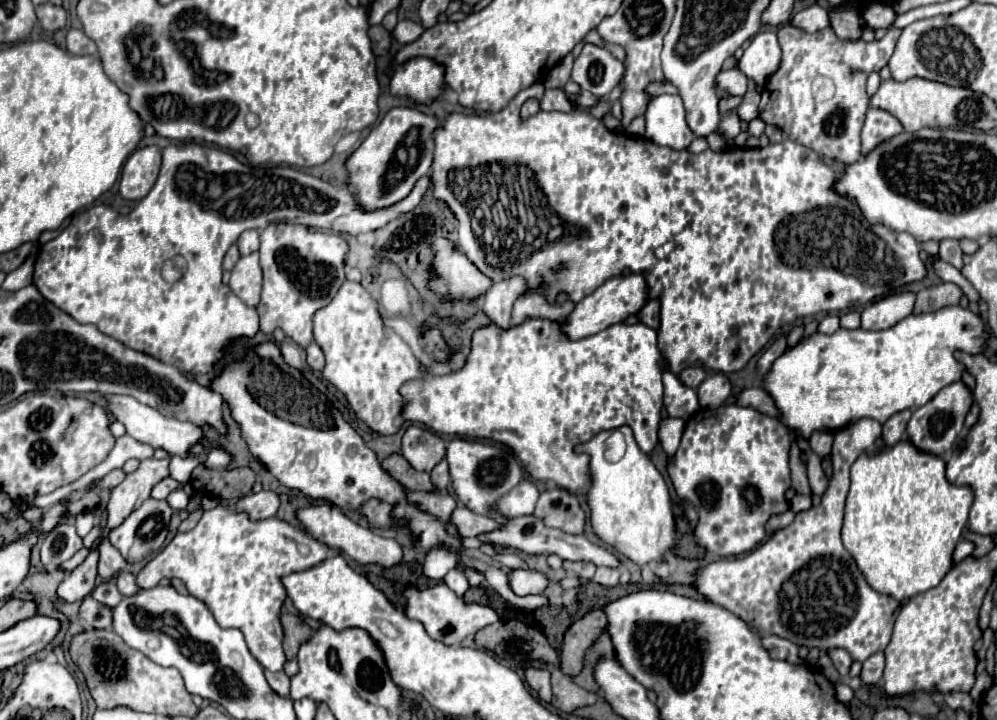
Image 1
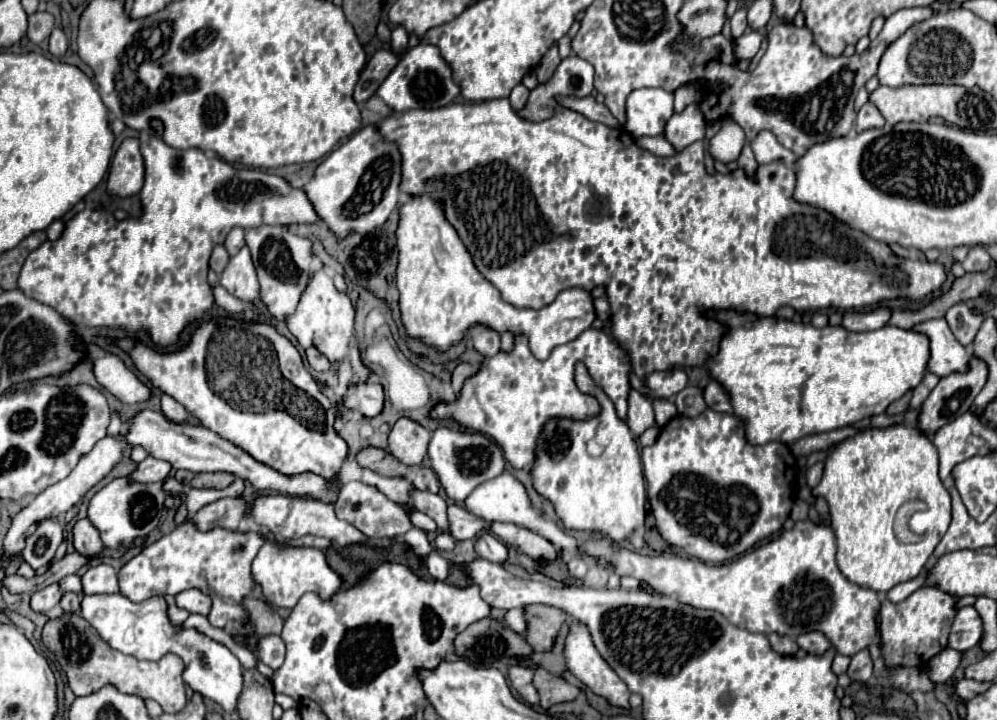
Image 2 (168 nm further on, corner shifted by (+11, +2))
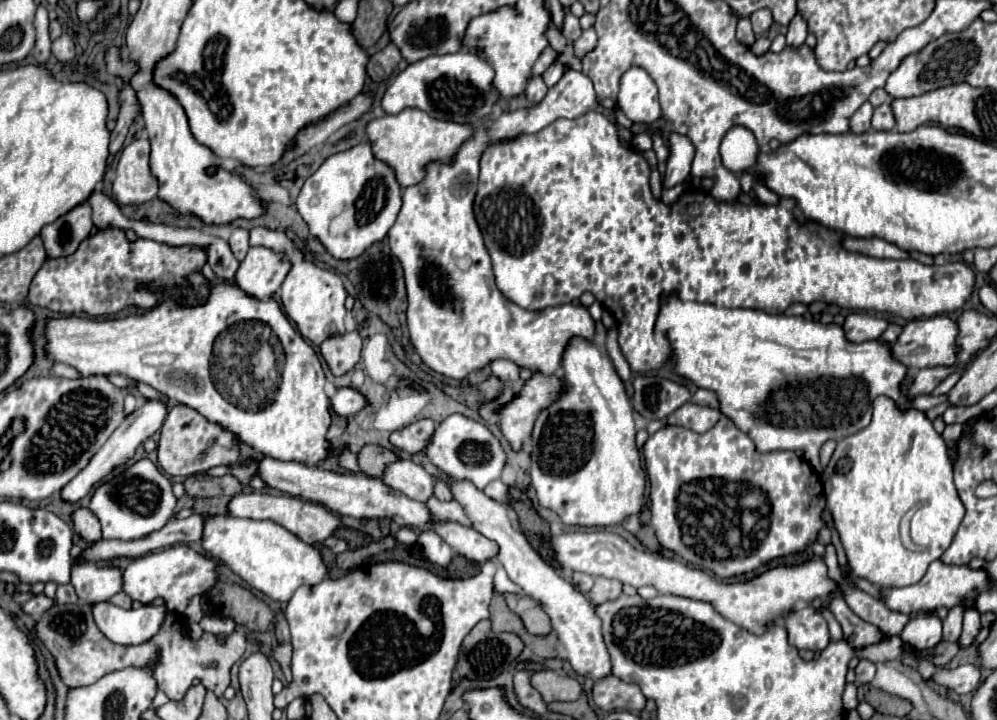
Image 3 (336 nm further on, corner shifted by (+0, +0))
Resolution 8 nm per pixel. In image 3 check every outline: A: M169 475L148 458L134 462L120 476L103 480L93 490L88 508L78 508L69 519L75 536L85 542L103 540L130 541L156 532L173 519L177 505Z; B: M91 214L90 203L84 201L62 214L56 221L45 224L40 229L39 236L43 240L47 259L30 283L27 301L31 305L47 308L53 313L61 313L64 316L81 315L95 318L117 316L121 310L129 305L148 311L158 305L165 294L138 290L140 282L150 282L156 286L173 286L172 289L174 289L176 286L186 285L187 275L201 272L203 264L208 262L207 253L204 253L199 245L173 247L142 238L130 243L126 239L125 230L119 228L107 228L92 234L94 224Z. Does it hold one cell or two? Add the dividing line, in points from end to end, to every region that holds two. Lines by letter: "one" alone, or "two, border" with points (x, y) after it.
A: two, border (87, 508), (99, 522), (102, 538)
B: two, border (91, 235), (65, 258), (47, 259)

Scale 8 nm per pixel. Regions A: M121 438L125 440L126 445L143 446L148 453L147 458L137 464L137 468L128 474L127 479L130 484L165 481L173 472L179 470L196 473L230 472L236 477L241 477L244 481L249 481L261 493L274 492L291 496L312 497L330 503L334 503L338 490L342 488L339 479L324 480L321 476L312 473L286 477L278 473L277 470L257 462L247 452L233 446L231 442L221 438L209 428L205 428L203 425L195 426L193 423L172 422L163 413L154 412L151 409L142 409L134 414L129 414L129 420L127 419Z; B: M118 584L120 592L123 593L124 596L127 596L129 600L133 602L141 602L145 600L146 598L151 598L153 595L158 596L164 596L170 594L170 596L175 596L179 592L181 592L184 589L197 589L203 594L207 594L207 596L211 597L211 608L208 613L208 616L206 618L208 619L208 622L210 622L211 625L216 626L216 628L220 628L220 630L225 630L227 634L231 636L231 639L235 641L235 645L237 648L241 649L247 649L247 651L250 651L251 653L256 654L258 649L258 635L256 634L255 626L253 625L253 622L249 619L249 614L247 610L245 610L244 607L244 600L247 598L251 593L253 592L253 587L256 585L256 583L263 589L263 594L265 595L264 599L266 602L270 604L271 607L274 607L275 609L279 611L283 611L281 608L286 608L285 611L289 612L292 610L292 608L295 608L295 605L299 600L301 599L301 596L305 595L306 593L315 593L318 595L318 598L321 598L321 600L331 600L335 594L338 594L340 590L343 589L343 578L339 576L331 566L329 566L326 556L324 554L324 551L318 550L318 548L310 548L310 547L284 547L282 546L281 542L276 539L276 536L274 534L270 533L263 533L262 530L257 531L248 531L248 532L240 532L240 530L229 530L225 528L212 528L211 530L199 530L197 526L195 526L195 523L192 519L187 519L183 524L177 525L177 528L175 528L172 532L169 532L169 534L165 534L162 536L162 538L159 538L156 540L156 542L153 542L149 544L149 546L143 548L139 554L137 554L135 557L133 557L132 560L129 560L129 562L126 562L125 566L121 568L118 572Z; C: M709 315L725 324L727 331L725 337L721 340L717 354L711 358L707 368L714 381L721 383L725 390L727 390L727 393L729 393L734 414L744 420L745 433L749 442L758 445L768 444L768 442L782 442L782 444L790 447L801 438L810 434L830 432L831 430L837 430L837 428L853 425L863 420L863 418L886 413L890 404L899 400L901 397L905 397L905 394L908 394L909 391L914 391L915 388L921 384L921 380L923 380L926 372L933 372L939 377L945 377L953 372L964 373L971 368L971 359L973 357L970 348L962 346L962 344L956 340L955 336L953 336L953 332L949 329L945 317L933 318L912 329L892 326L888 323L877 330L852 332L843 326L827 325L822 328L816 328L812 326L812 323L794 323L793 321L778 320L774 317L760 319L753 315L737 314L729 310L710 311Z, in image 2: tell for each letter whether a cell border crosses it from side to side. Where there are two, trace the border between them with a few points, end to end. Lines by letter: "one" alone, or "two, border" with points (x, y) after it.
A: two, border (148, 455), (164, 459), (173, 471)
B: two, border (265, 534), (265, 541), (260, 546), (250, 566), (250, 572), (255, 583)
C: two, border (911, 329), (921, 331), (929, 340), (928, 370)

